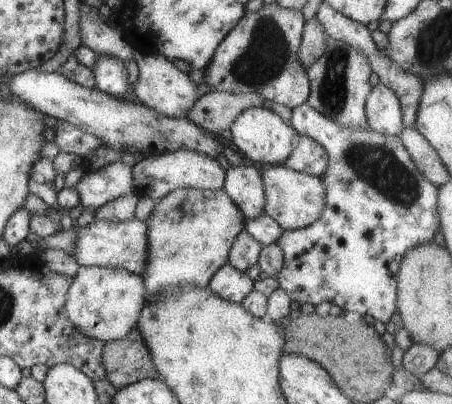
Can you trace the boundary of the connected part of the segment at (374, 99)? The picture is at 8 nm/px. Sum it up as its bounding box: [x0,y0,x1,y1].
[364,84,403,136]

